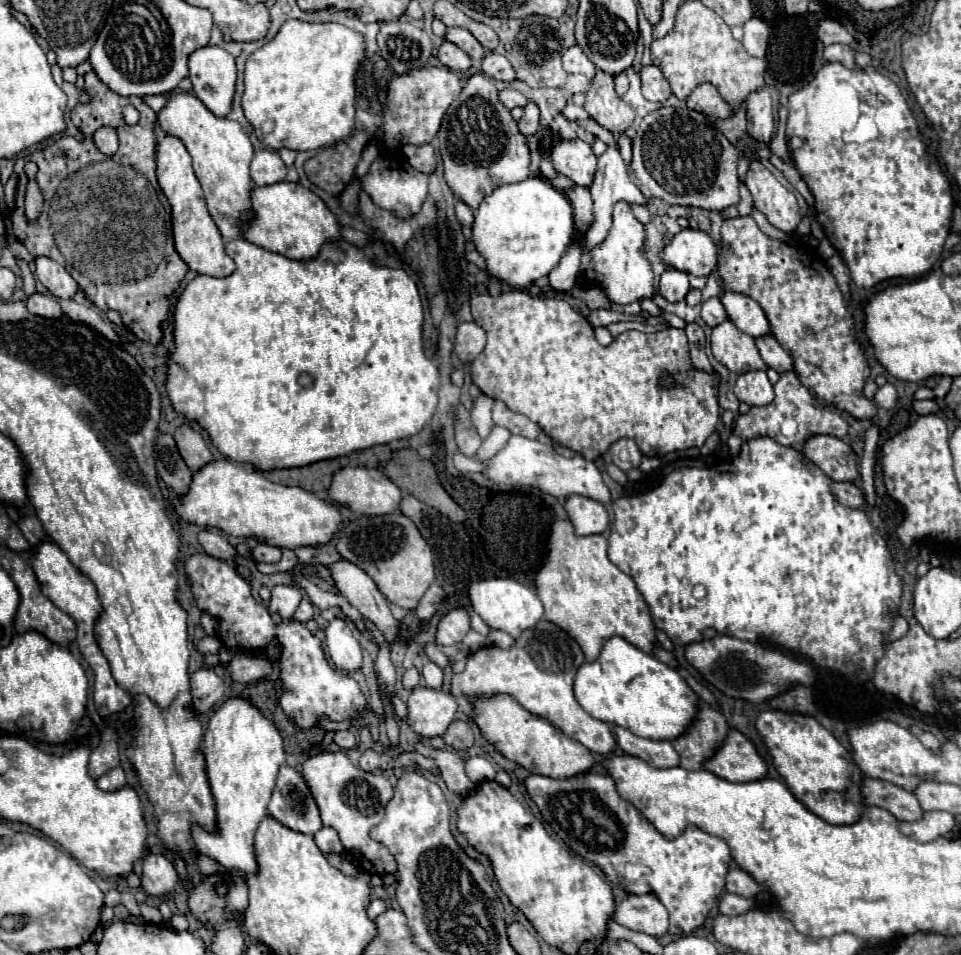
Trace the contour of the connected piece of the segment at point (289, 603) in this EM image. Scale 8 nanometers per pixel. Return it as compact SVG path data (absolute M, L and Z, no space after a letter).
M277 585L271 591L271 601L269 601L269 611L281 615L283 619L291 619L295 613L297 605L301 603L301 591L295 585Z

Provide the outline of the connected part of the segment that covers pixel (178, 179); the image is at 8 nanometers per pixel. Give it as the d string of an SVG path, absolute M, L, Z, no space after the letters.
M165 135L165 139L159 141L157 179L173 209L173 237L175 237L175 249L181 255L181 259L189 265L189 269L203 275L211 275L211 277L231 275L235 271L235 263L225 253L225 243L221 239L221 233L207 211L203 189L191 167L191 155L187 147L181 143L181 139L173 135Z

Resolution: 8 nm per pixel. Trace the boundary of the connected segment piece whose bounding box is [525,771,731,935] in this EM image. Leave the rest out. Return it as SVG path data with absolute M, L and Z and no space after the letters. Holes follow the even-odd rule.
M587 771L569 779L551 779L531 773L525 779L525 789L557 837L565 839L567 845L585 861L597 865L609 881L613 881L613 869L619 881L619 877L625 873L625 865L635 865L637 869L631 869L631 873L641 871L641 875L635 875L633 883L621 883L621 887L635 895L655 895L669 911L671 935L689 935L699 925L703 925L725 887L725 875L731 863L731 853L723 839L713 837L697 827L689 827L681 837L673 841L663 839L661 833L631 803L617 795L615 781L601 773ZM563 781L587 781L591 787L583 791L591 791L597 797L591 797L589 805L581 805L579 797L573 797L571 803L563 803L569 799L565 797L567 791L563 789ZM563 811L573 813L575 817L563 817Z

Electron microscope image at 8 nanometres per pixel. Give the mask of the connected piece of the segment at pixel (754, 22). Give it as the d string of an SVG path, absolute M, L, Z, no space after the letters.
M753 17L743 25L743 29L745 29L743 47L747 49L747 53L753 57L765 57L769 43L769 25L759 17Z

